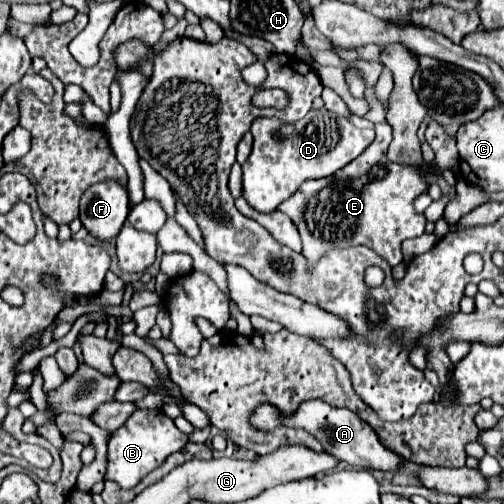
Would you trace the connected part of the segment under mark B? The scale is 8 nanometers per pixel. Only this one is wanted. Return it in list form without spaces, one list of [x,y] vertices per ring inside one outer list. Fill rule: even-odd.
[[[139,409],[135,411],[123,427],[119,427],[107,443],[107,471],[105,479],[117,481],[121,489],[133,489],[147,473],[161,465],[171,453],[185,447],[189,437],[181,433],[173,419],[169,419],[161,409]]]

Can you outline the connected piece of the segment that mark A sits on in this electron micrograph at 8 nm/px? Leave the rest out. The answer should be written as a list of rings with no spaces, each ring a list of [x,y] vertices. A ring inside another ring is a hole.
[[[325,401],[301,403],[297,413],[287,417],[287,425],[301,427],[301,429],[309,431],[313,437],[317,437],[321,441],[321,445],[325,447],[325,451],[329,455],[335,455],[339,461],[345,461],[345,463],[351,463],[357,467],[371,467],[371,469],[385,469],[387,471],[387,469],[399,467],[403,461],[397,453],[383,447],[381,441],[377,439],[375,431],[365,421],[361,421],[353,411],[331,407]]]

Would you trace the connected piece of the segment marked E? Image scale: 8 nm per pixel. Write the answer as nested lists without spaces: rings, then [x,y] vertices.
[[[377,123],[375,133],[375,141],[365,153],[353,159],[353,163],[347,163],[347,167],[341,167],[335,175],[301,183],[301,187],[277,207],[297,225],[303,253],[309,263],[317,263],[317,259],[329,249],[365,245],[395,267],[403,259],[401,243],[425,233],[427,219],[423,213],[413,209],[413,201],[429,189],[433,181],[431,169],[427,165],[417,167],[391,163],[387,159],[391,125]]]

